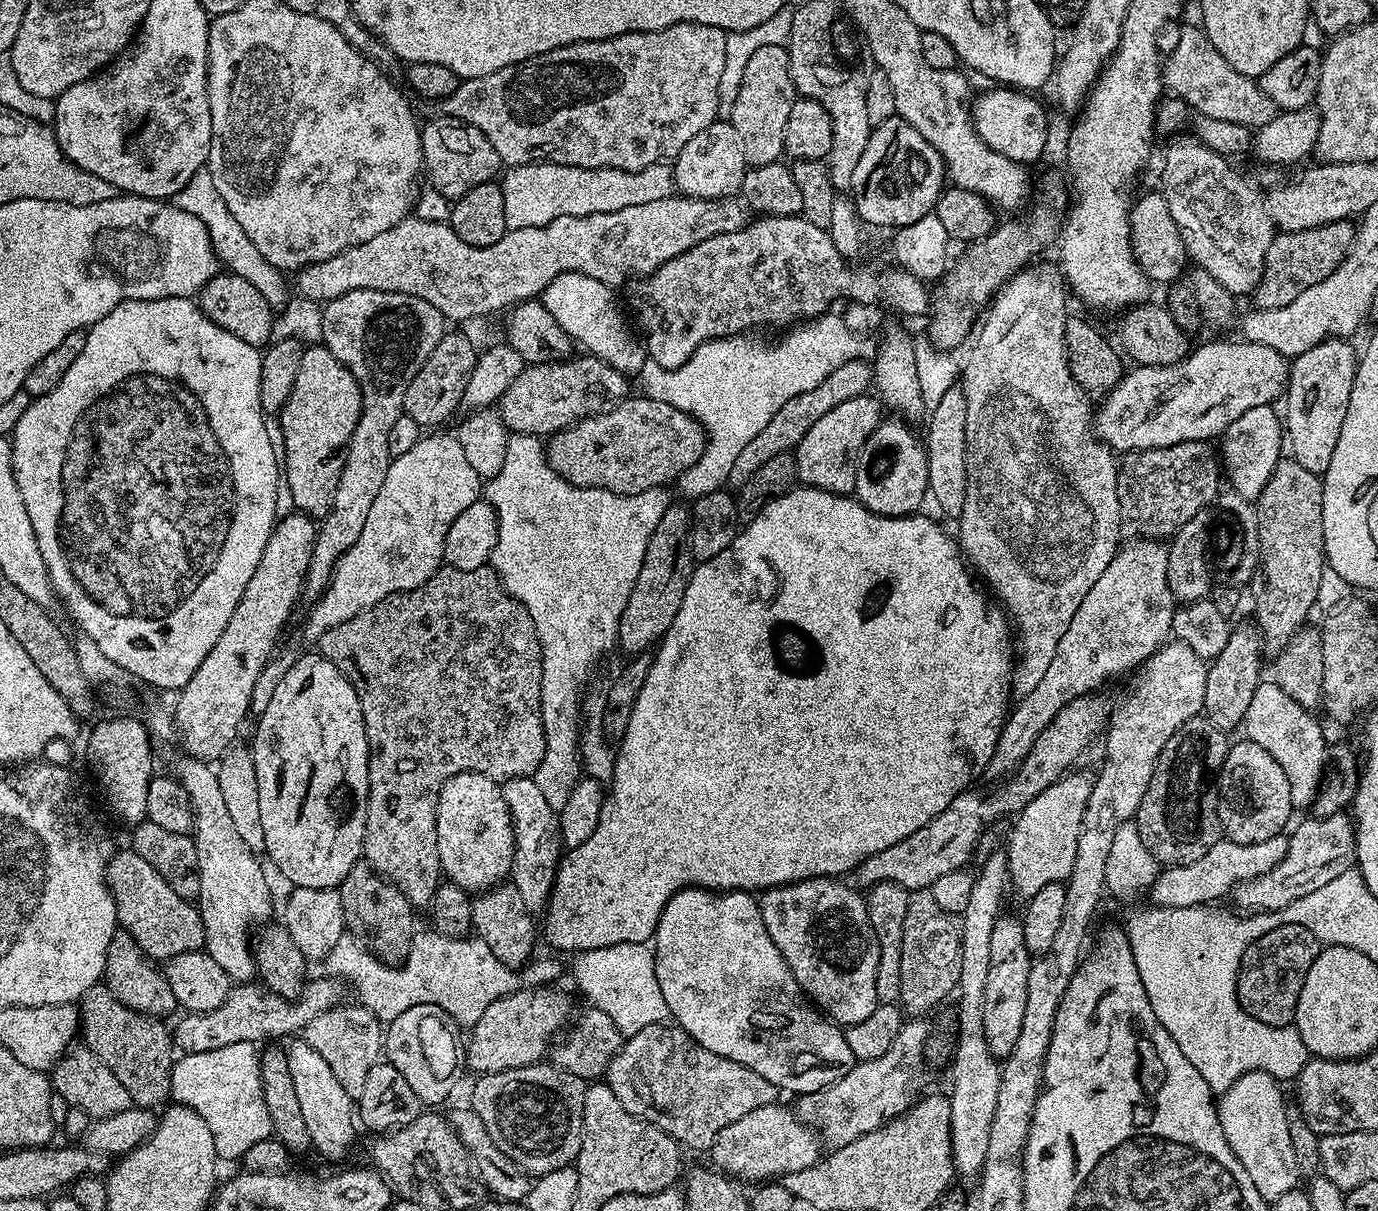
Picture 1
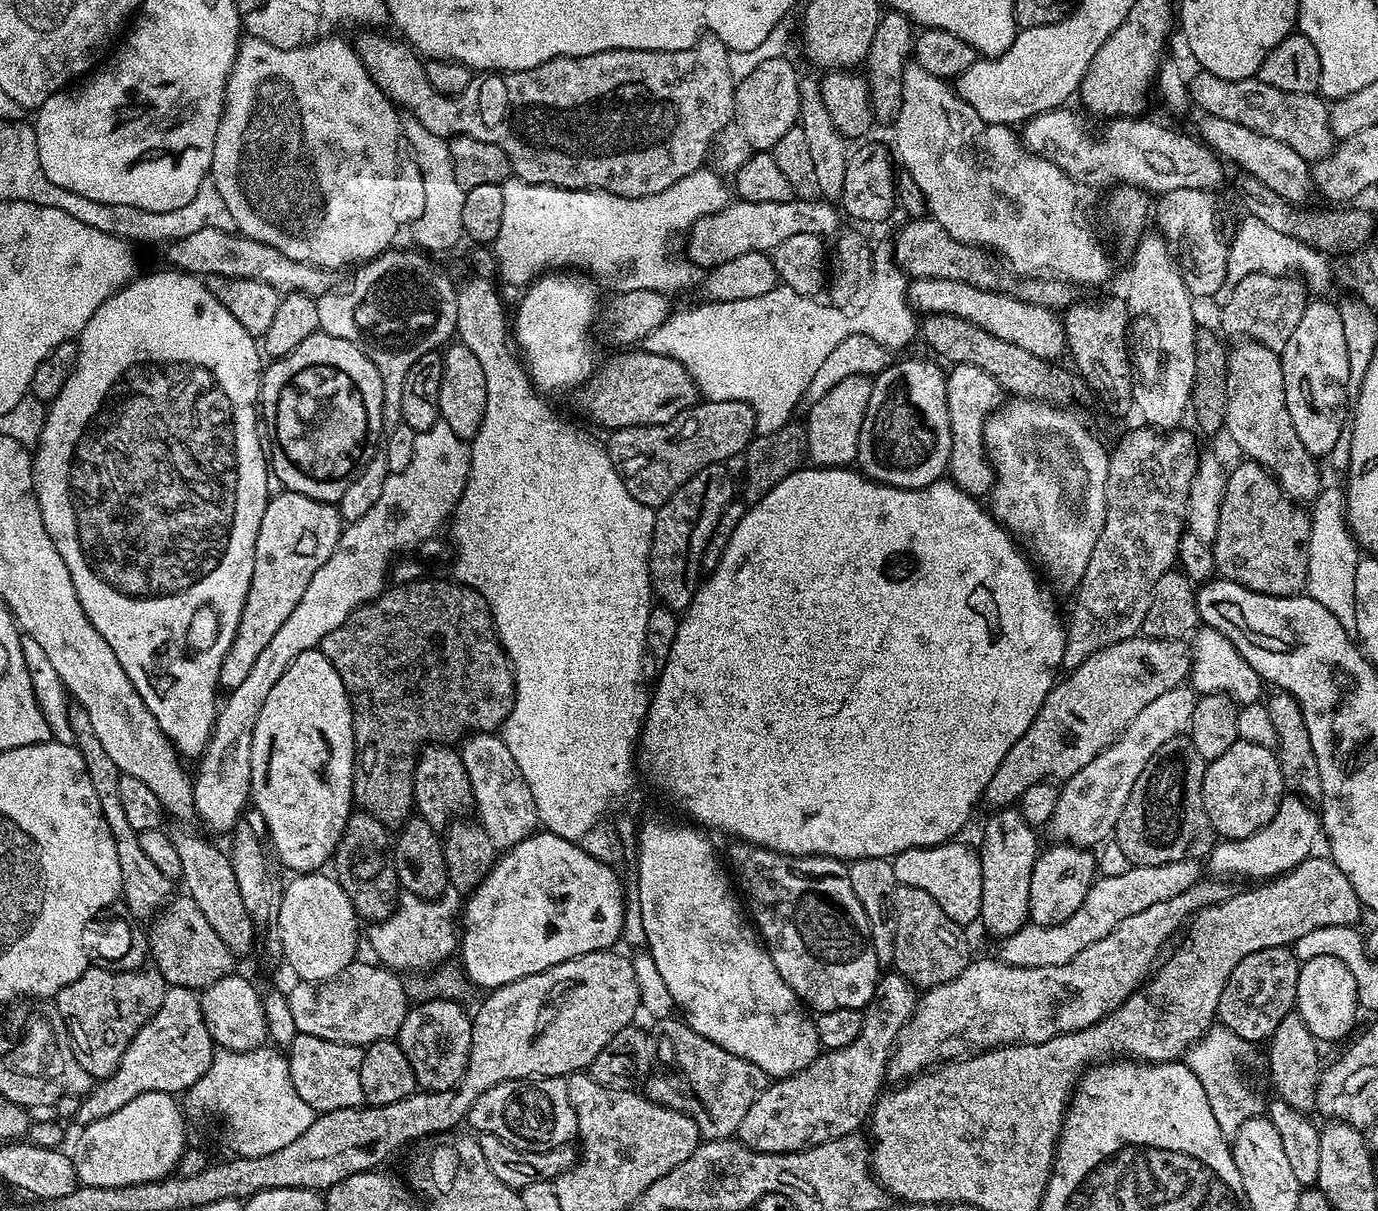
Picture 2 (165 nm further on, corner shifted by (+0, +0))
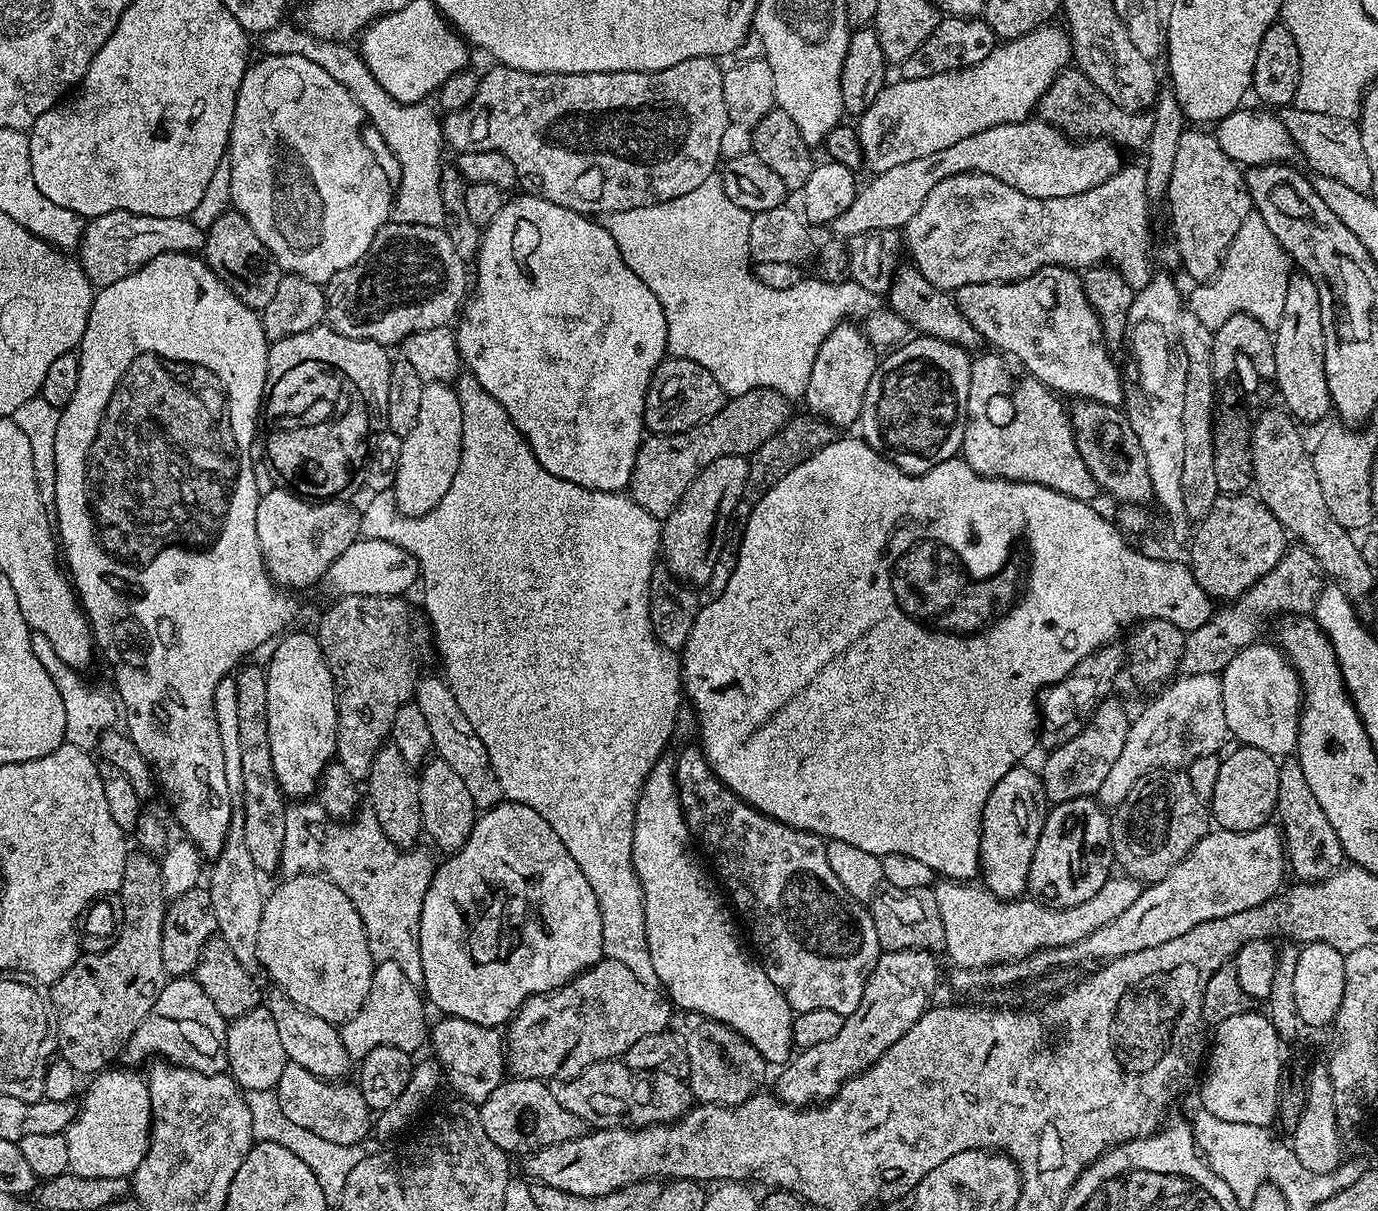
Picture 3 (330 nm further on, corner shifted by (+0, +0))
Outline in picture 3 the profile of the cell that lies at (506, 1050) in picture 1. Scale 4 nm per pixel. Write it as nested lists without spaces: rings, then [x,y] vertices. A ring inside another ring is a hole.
[[[601,958],[591,968],[581,972],[579,976],[575,976],[569,980],[567,984],[563,984],[560,988],[555,988],[552,992],[542,992],[531,996],[529,1000],[518,1009],[515,1016],[508,1021],[506,1025],[506,1068],[513,1077],[521,1080],[543,1080],[552,1082],[555,1080],[571,1080],[573,1076],[582,1074],[582,1070],[586,1070],[590,1066],[594,1066],[603,1060],[615,1060],[623,1057],[626,1050],[630,1050],[630,1046],[634,1046],[634,1042],[638,1042],[638,1038],[646,1038],[646,1034],[658,1034],[665,1031],[669,1027],[672,1019],[674,1005],[667,995],[659,987],[642,982],[635,976],[626,966],[622,966],[622,962],[614,962],[607,958]]]

